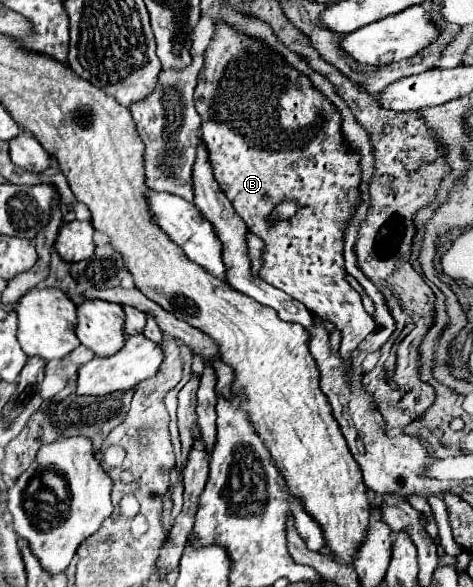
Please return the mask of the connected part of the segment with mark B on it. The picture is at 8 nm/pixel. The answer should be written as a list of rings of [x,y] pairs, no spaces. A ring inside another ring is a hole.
[[[225,23],[215,25],[215,35],[205,51],[205,65],[195,89],[195,109],[203,119],[201,139],[207,147],[215,181],[233,203],[235,213],[239,213],[247,229],[265,243],[259,277],[291,295],[295,301],[301,301],[315,319],[333,323],[341,333],[339,353],[347,359],[357,343],[375,329],[375,323],[363,309],[361,295],[347,283],[343,269],[343,227],[355,213],[359,201],[359,155],[349,153],[343,145],[337,111],[313,89],[305,75],[287,67],[281,55],[265,49],[257,39],[235,33]],[[281,201],[297,203],[299,209],[295,217],[267,225],[269,211]]]

